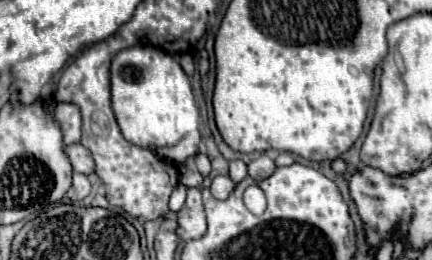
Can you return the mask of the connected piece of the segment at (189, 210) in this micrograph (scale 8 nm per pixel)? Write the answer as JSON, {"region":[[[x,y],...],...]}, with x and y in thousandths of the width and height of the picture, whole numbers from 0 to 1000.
{"region":[[[458,719],[435,727],[431,781],[407,819],[407,835],[412,835],[407,904],[421,927],[458,919],[477,896],[477,827],[472,827],[472,788],[468,788],[468,742],[463,742]]]}

